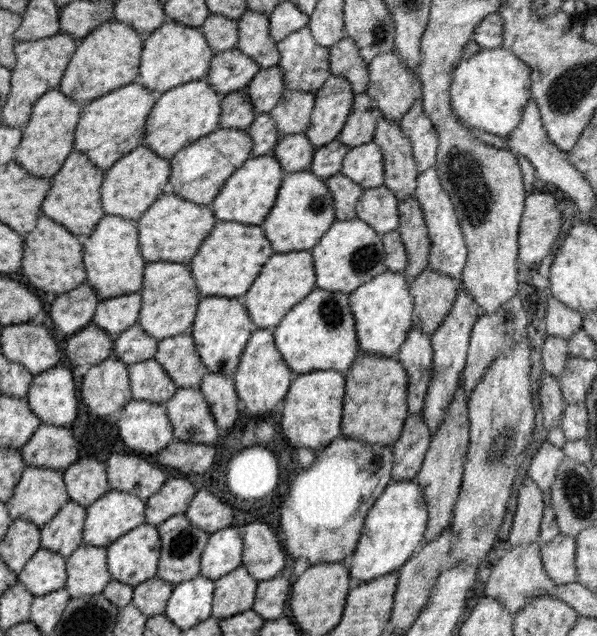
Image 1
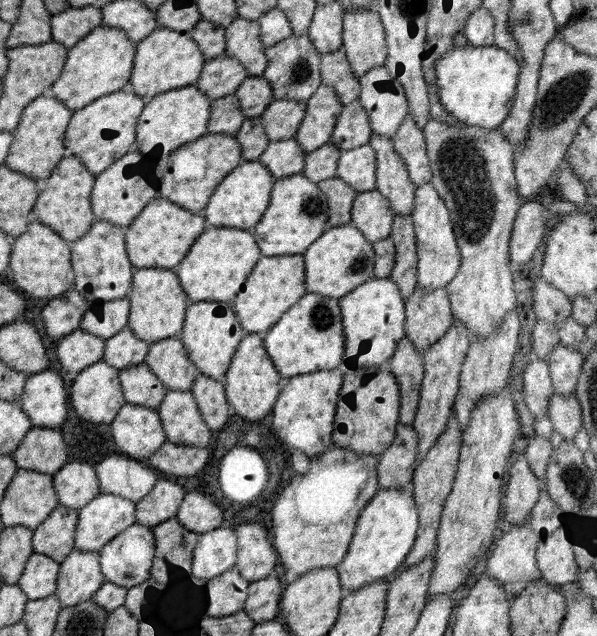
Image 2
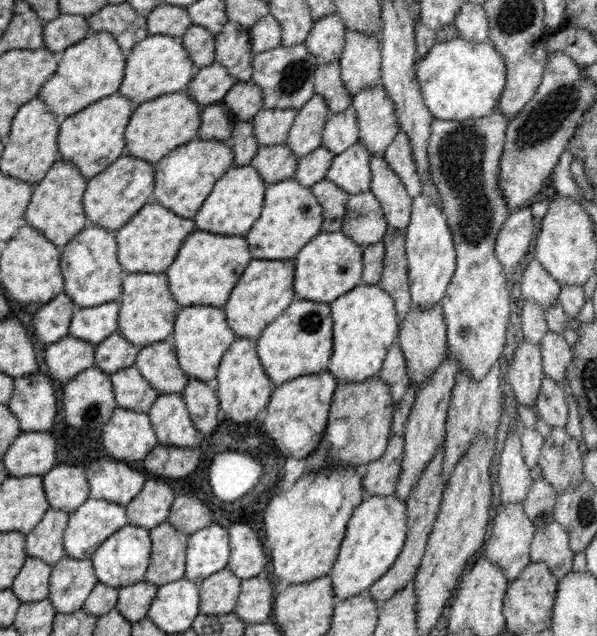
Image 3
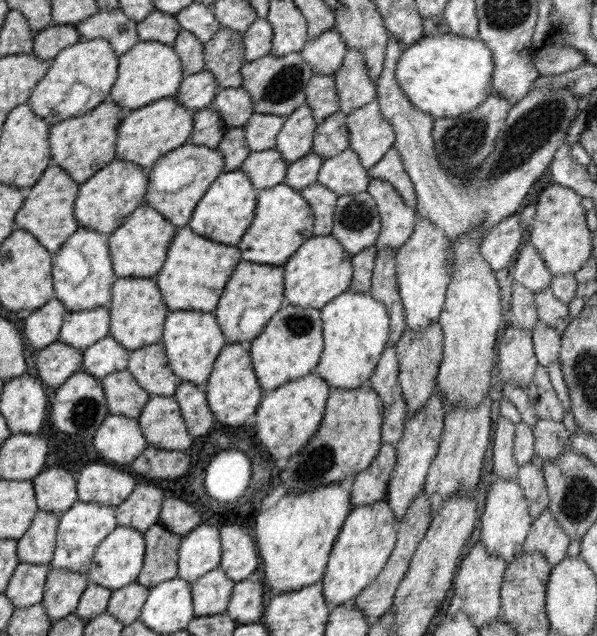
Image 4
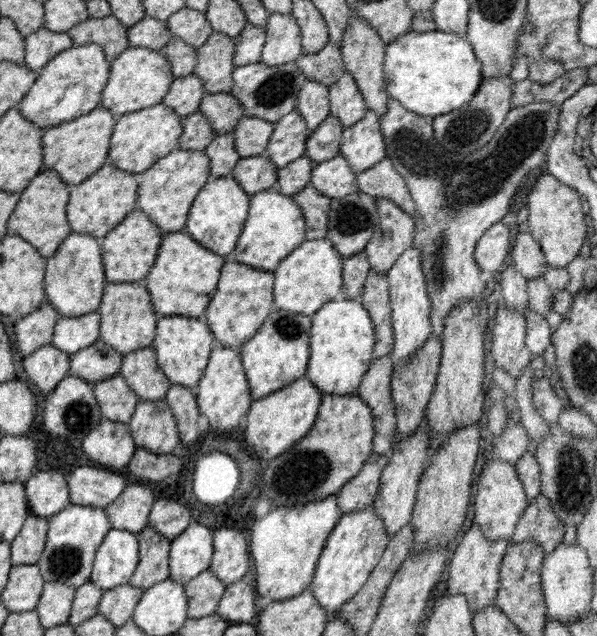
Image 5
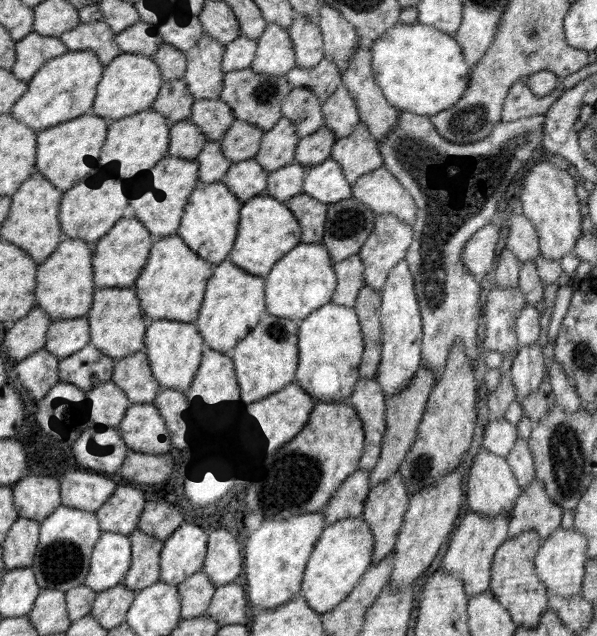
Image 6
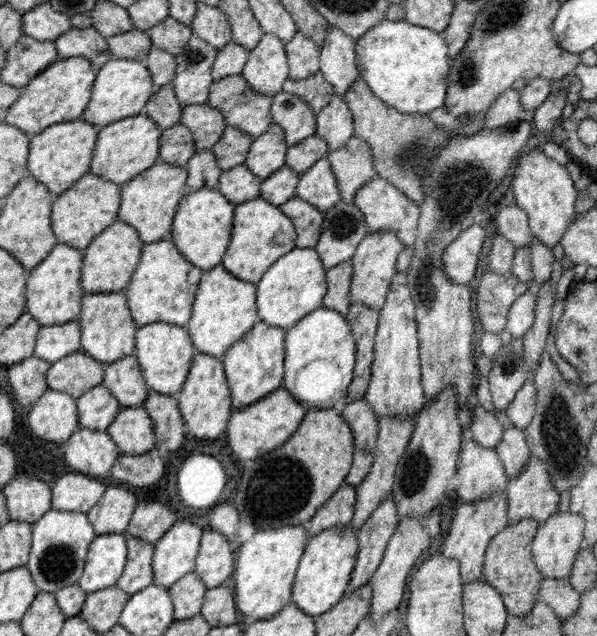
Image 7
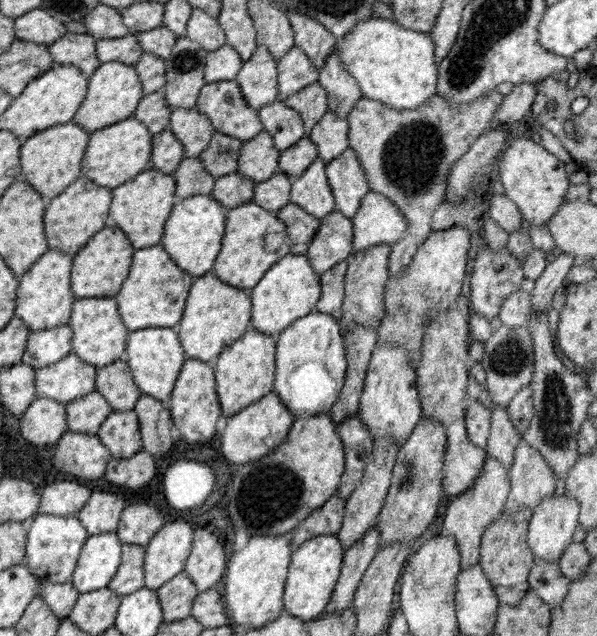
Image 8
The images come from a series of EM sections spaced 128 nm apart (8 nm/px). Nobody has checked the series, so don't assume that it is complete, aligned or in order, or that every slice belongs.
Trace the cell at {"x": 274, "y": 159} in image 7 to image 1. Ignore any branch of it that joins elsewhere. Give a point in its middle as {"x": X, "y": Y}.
{"x": 335, "y": 97}

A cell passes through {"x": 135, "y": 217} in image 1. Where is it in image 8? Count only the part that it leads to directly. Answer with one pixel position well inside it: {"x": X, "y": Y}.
{"x": 74, "y": 216}

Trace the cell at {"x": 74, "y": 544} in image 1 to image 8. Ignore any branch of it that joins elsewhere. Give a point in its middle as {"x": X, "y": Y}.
{"x": 8, "y": 548}

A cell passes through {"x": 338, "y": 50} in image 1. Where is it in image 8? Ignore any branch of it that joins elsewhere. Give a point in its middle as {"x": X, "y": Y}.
{"x": 286, "y": 126}

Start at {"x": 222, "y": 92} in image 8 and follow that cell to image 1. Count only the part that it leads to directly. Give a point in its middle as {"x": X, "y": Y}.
{"x": 306, "y": 65}

